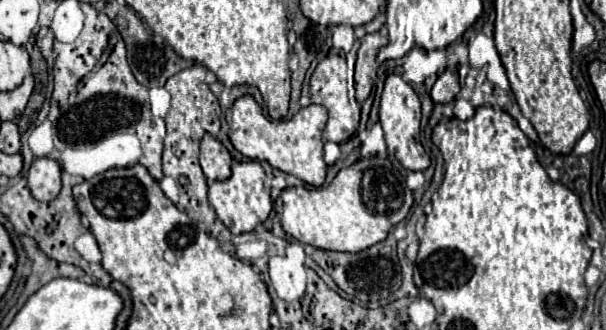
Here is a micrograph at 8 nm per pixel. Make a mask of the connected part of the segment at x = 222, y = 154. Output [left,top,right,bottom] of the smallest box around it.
[200,135,230,179]

